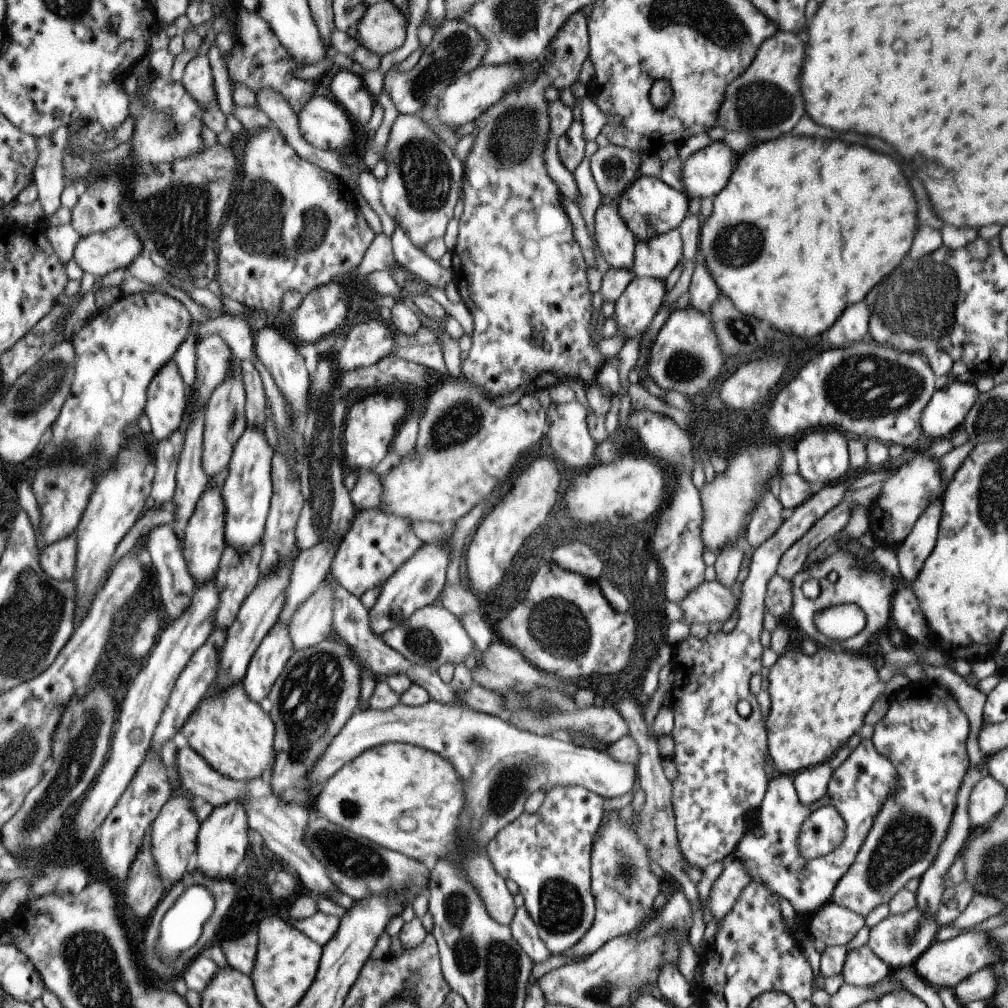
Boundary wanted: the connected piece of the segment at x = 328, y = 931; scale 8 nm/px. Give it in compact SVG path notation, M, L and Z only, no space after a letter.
M315 911L311 916L302 919L289 918L288 922L294 929L302 932L320 947L335 934L338 927L336 915L325 915L320 911Z

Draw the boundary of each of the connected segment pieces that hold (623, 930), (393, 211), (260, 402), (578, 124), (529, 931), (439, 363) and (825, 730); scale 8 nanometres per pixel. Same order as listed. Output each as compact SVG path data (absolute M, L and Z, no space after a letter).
M617 814L609 816L599 832L599 838L592 844L590 891L594 898L594 919L582 938L564 952L567 956L589 956L613 937L634 934L654 914L653 899L662 885L647 866L649 860L644 846L635 836L634 820L620 822Z
M399 113L392 122L386 142L384 157L386 176L379 183L380 203L384 211L399 225L407 238L420 249L427 241L441 239L447 222L452 218L453 206L461 194L464 176L462 162L452 151L452 147L442 141L417 115Z
M240 361L240 373L244 386L244 417L247 425L259 427L263 431L266 396L258 370L249 361Z
M573 119L567 132L561 135L556 141L558 159L563 166L572 173L581 162L585 141L582 135L582 121Z
M523 905L514 910L512 921L508 927L511 936L518 942L533 964L543 963L551 956L542 940L537 936L535 925Z
M439 345L395 346L391 354L397 355L403 360L420 364L428 370L435 370L435 372L438 372L440 380L445 380L448 377Z
M817 648L810 657L802 651L787 651L776 658L768 668L770 704L764 721L766 749L776 774L791 774L828 761L854 732L859 732L863 716L879 694L889 697L910 683L900 673L881 683L871 664L856 653L833 653L827 648Z

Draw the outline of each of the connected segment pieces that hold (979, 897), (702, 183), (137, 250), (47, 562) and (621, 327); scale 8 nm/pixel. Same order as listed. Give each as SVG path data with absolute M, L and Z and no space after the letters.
M975 893L963 911L949 926L959 928L959 930L971 928L989 916L999 914L1005 905L987 893Z
M723 141L710 142L691 154L682 166L685 196L714 197L727 184L738 156Z
M122 222L115 228L107 229L105 232L93 233L79 237L76 242L72 256L82 272L88 272L97 278L106 275L115 269L124 269L133 262L133 259L142 252L142 242L136 232Z
M69 535L45 545L38 552L38 563L46 577L70 582L74 577L76 536Z
M633 276L614 302L616 333L625 336L625 341L643 334L651 318L662 306L664 294L664 282L661 279Z

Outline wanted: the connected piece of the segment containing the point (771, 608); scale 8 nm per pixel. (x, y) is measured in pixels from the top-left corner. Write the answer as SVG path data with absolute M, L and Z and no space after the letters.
M774 573L765 585L763 605L776 619L787 616L792 610L792 581Z

